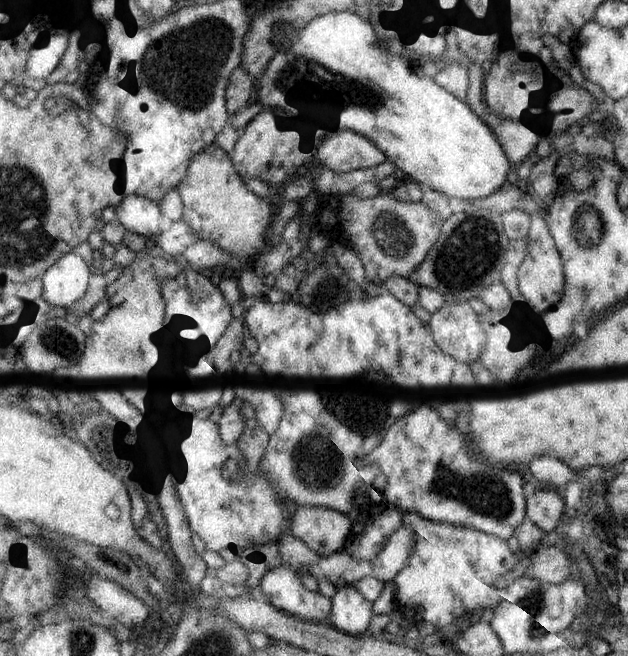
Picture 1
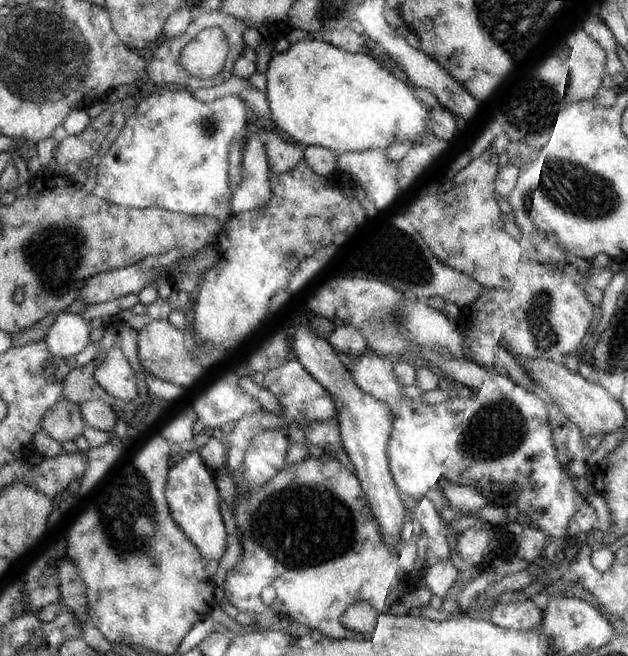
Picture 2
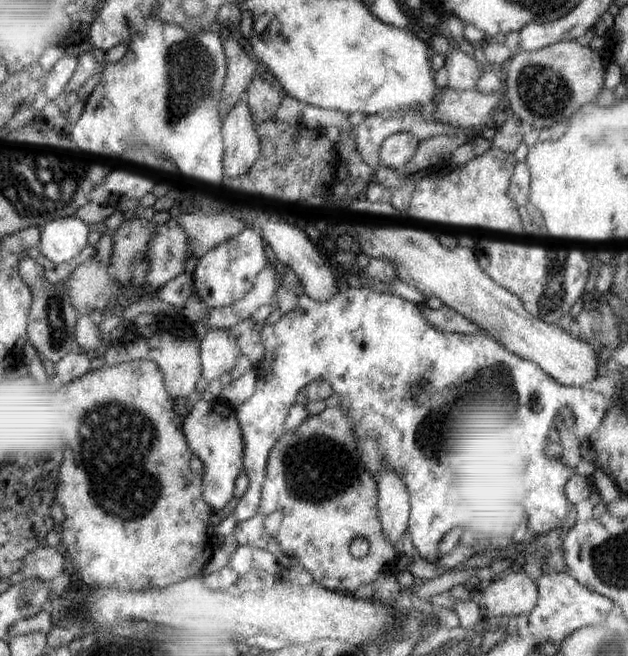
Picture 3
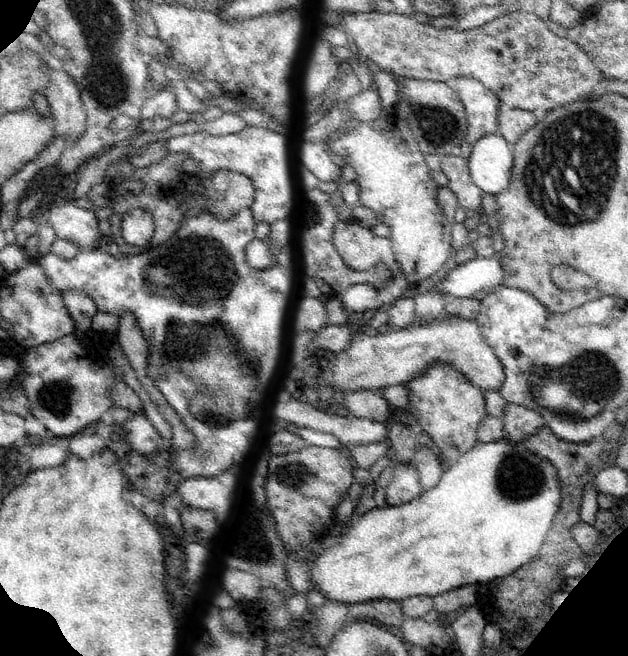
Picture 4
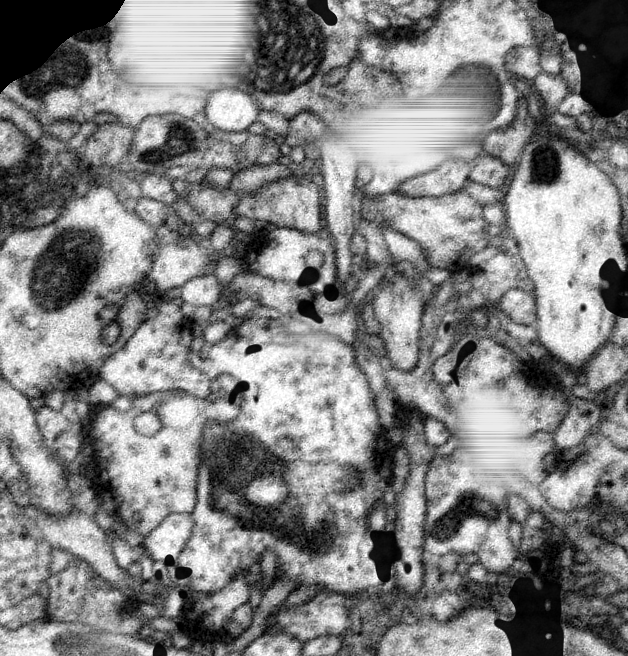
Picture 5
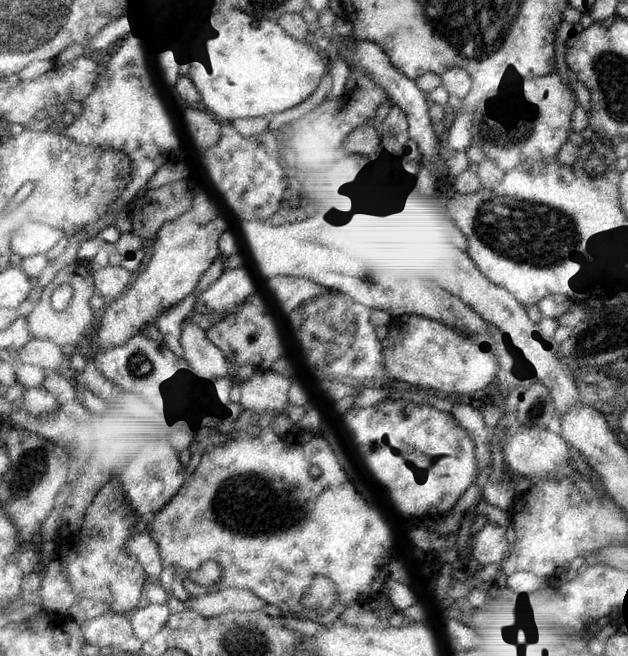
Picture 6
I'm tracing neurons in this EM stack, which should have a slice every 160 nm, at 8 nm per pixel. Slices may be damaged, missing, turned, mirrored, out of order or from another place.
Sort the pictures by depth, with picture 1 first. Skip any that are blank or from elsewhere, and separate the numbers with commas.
1, 4, 5, 3, 2, 6

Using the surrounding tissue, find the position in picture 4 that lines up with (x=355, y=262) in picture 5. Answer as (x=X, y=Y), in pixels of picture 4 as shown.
(x=380, y=321)

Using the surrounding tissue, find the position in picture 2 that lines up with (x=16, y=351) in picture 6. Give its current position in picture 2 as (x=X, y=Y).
(x=69, y=409)

